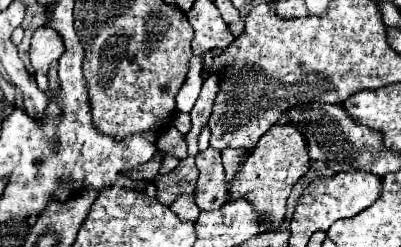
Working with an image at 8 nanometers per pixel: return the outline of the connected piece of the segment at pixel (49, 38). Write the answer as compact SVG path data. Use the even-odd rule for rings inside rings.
M38 27L30 41L30 61L34 67L34 81L40 91L46 91L46 69L64 53L64 43L54 29Z

